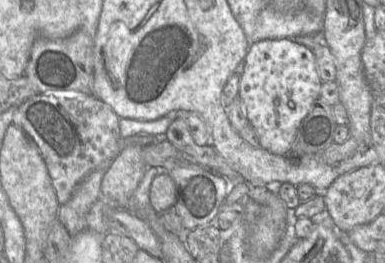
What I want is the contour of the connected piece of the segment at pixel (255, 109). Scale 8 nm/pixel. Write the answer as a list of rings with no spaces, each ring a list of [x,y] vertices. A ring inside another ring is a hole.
[[[291,38],[265,39],[251,43],[244,57],[244,70],[240,74],[239,97],[246,109],[247,119],[259,138],[260,147],[275,155],[289,155],[301,122],[320,97],[322,80],[314,53]]]

